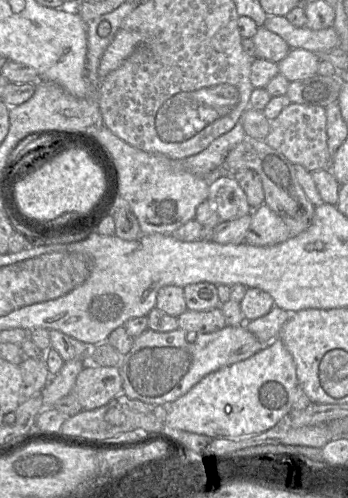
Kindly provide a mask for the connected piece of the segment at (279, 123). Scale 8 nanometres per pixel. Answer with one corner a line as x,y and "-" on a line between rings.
292,103
270,121
270,131
264,141
281,152
291,163
302,165
309,172
329,168
326,110
318,105

